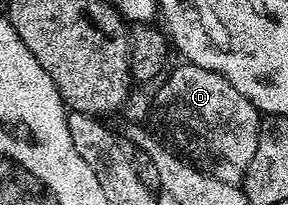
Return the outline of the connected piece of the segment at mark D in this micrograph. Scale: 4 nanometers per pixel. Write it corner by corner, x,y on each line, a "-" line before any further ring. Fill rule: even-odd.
187,61
181,64
174,71
169,70
161,87
155,88
155,114
160,114
169,137
196,167
218,181
239,184
254,158
254,149
258,149
261,112
226,77

